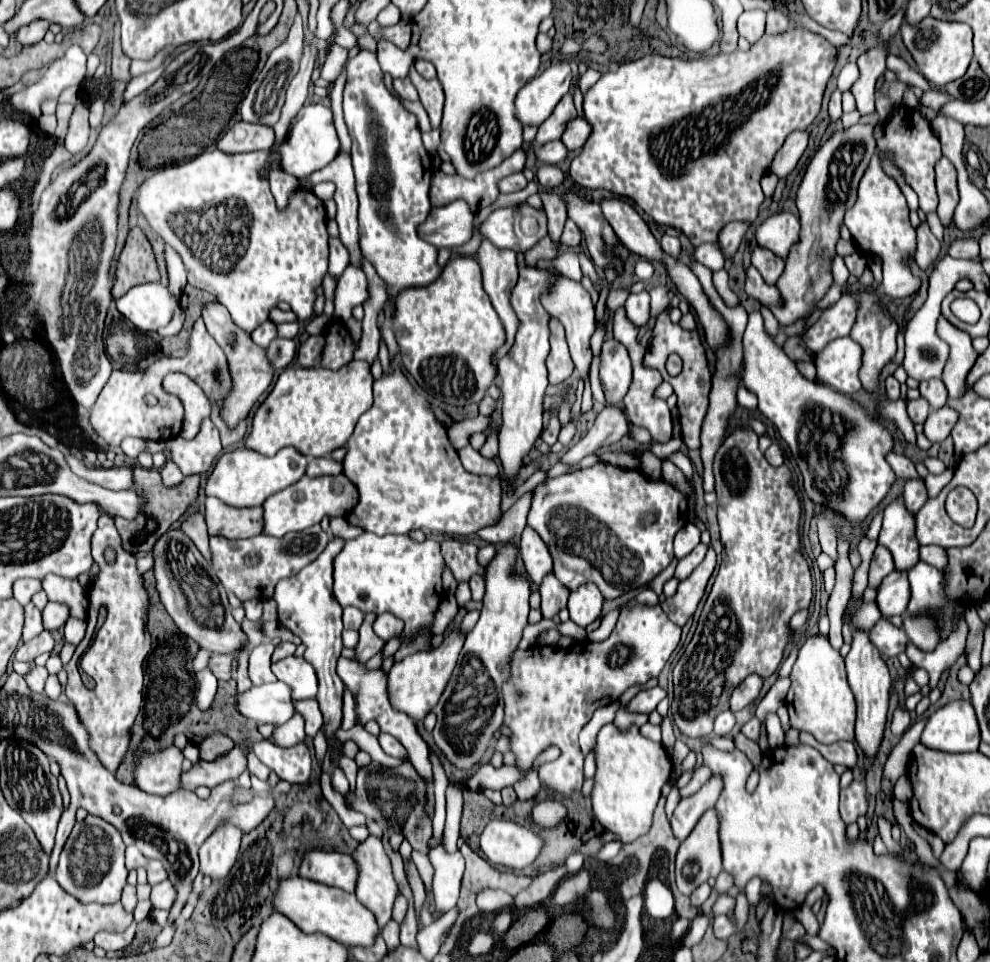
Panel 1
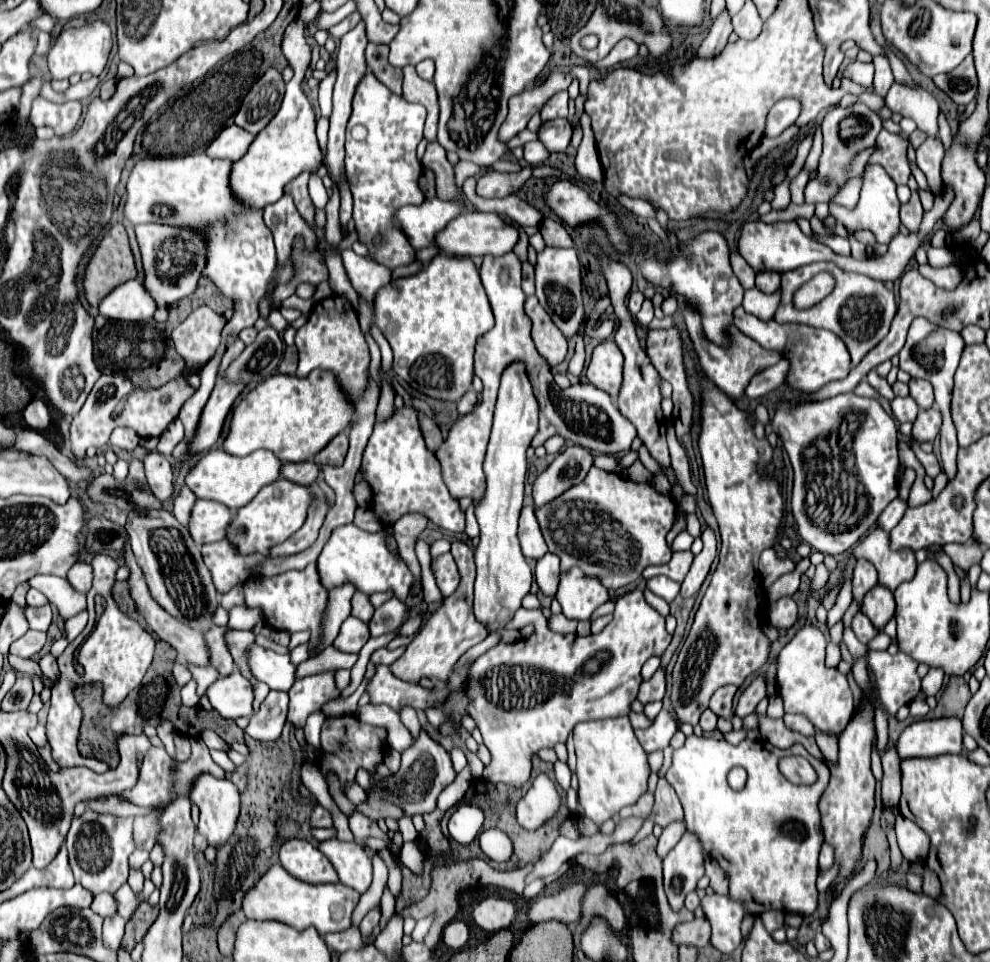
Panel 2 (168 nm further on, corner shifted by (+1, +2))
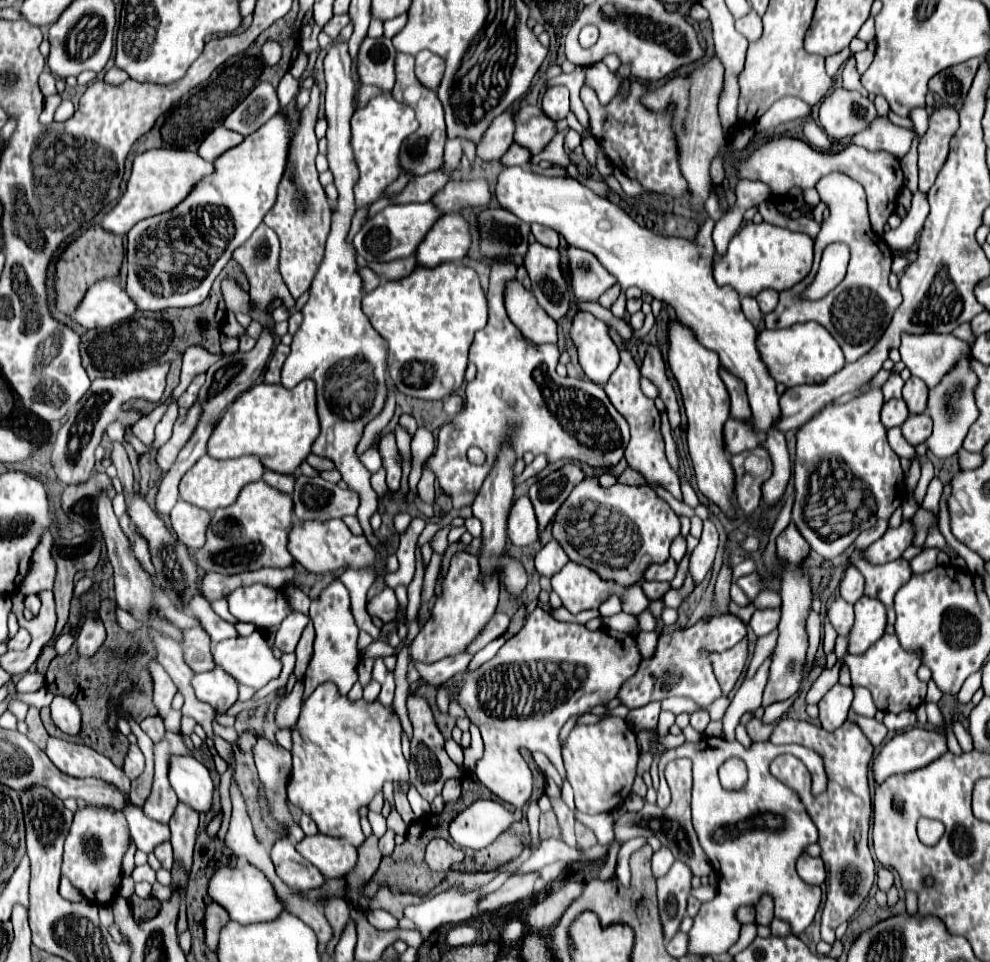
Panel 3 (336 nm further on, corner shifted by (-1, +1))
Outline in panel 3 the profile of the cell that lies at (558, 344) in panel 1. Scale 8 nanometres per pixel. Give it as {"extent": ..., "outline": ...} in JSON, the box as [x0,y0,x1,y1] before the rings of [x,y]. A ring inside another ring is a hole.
{"extent":[503,280,557,344],"outline":[[[517,280],[505,282],[503,302],[509,320],[527,340],[535,344],[557,342],[557,322],[547,318],[547,312],[537,304],[531,290],[525,290]]]}

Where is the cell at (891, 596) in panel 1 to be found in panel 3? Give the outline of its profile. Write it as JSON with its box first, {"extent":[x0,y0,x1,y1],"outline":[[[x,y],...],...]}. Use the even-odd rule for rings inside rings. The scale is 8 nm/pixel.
{"extent":[847,598,885,654],"outline":[[[859,598],[855,604],[855,624],[847,636],[849,654],[865,654],[885,634],[885,606],[875,598]]]}

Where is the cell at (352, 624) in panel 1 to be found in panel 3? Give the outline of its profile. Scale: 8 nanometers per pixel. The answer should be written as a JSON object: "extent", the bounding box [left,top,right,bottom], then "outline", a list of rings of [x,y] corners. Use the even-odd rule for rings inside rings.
{"extent":[367,586,405,622],"outline":[[[385,586],[385,590],[383,590],[381,594],[377,594],[377,596],[369,602],[367,612],[369,612],[371,616],[379,616],[383,622],[387,622],[387,620],[391,620],[391,618],[397,618],[399,614],[405,616],[405,610],[399,606],[399,602],[397,602],[397,598],[395,598],[395,592],[393,592],[389,586]]]}

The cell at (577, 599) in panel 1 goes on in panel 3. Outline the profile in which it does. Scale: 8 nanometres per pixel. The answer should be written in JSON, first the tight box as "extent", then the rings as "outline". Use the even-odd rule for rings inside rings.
{"extent":[551,562,625,614],"outline":[[[575,562],[565,564],[557,574],[551,576],[551,588],[559,594],[563,606],[571,614],[597,608],[609,596],[621,596],[625,592],[625,588],[617,582],[603,580],[597,572]]]}

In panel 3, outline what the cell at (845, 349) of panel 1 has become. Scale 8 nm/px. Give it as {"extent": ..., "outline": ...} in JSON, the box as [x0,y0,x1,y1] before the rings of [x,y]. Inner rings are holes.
{"extent":[757,322,845,388],"outline":[[[817,322],[795,324],[783,330],[763,330],[757,338],[757,348],[767,364],[775,382],[783,382],[787,388],[799,384],[819,384],[825,382],[829,376],[839,372],[845,364],[843,352],[835,338]]]}

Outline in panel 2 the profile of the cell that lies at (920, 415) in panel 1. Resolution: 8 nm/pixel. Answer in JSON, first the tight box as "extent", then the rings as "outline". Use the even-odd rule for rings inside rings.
{"extent":[891,397,919,423],"outline":[[[895,397],[891,401],[891,407],[893,407],[895,417],[901,423],[905,423],[905,421],[913,423],[915,417],[917,417],[917,413],[919,413],[919,405],[917,405],[917,401],[913,401],[913,397]]]}

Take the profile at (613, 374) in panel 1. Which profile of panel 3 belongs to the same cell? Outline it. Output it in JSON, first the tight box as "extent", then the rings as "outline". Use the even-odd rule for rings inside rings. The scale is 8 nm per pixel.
{"extent":[569,312,619,384],"outline":[[[577,312],[569,338],[577,350],[577,360],[585,376],[597,384],[607,382],[619,366],[619,350],[609,336],[607,324],[587,312]]]}

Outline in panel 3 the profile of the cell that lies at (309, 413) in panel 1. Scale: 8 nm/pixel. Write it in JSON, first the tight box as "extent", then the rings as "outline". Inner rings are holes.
{"extent":[207,380,319,474],"outline":[[[303,380],[291,390],[283,388],[281,384],[273,386],[261,382],[241,394],[227,408],[207,442],[207,454],[217,460],[259,456],[267,470],[293,474],[311,452],[311,444],[317,436],[319,418],[315,410],[315,384],[311,380]]]}

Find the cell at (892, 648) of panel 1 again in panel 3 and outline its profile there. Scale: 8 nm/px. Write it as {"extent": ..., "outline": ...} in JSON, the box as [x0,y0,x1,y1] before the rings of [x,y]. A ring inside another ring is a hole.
{"extent":[827,598,853,636],"outline":[[[835,598],[831,602],[831,606],[827,608],[827,618],[831,622],[831,626],[837,630],[837,634],[847,636],[847,630],[851,630],[851,622],[853,618],[853,606],[843,602],[843,598]]]}

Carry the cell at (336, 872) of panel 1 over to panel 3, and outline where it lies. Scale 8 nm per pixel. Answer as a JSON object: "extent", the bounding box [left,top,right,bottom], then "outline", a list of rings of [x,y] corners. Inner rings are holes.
{"extent":[271,836,325,892],"outline":[[[287,836],[279,838],[273,844],[271,860],[275,864],[277,876],[295,890],[309,892],[309,890],[323,886],[323,882],[325,882],[325,878],[323,878],[323,874],[319,874],[319,870],[315,870],[313,866],[303,862],[303,858],[299,856],[299,852],[295,850],[293,842]]]}

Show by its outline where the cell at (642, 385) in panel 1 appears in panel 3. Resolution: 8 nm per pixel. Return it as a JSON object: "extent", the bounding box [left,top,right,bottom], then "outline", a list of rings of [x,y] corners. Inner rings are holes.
{"extent":[603,350,681,500],"outline":[[[621,350],[621,362],[619,362],[617,370],[611,374],[611,378],[607,380],[607,384],[603,386],[611,404],[617,408],[617,412],[621,412],[627,418],[627,422],[631,426],[631,442],[625,450],[625,460],[629,462],[629,466],[633,470],[637,470],[645,478],[645,482],[649,486],[661,486],[669,494],[673,494],[677,500],[681,500],[679,478],[677,478],[675,470],[669,466],[667,456],[665,456],[665,442],[659,432],[659,412],[657,412],[653,400],[649,400],[641,392],[639,378],[641,378],[641,372],[639,372],[639,366],[635,364],[633,356],[627,350]]]}

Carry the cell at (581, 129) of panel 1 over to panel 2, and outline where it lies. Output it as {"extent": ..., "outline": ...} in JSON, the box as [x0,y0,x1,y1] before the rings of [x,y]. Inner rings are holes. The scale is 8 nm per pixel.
{"extent":[539,119,573,153],"outline":[[[553,119],[543,123],[539,129],[539,139],[551,153],[565,151],[571,143],[571,135],[573,135],[573,125],[569,123],[569,119]]]}

